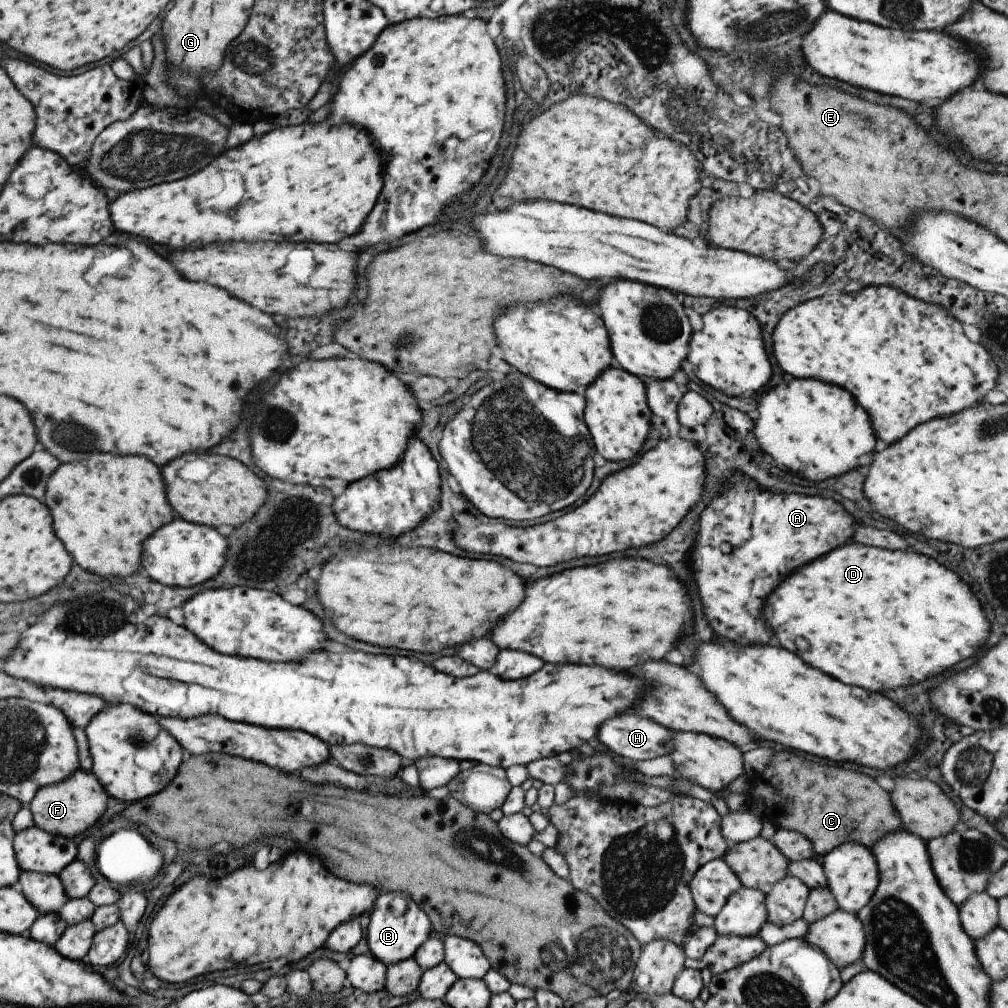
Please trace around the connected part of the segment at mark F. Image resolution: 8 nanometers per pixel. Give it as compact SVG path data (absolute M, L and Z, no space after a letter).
M79 768L69 778L49 786L41 786L31 799L28 806L32 816L33 826L43 830L47 834L62 836L76 840L79 838L79 832L89 828L103 812L108 805L109 795L104 787L93 776L93 773L85 772Z

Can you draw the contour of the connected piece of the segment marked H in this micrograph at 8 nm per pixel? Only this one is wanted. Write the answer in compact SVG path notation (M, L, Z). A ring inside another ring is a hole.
M621 714L621 716L613 716L607 718L599 730L597 730L596 738L599 743L606 746L608 750L615 752L618 756L636 760L649 760L656 756L663 756L669 754L673 748L673 740L671 740L671 732L669 728L653 722L650 718L643 718L637 714Z

